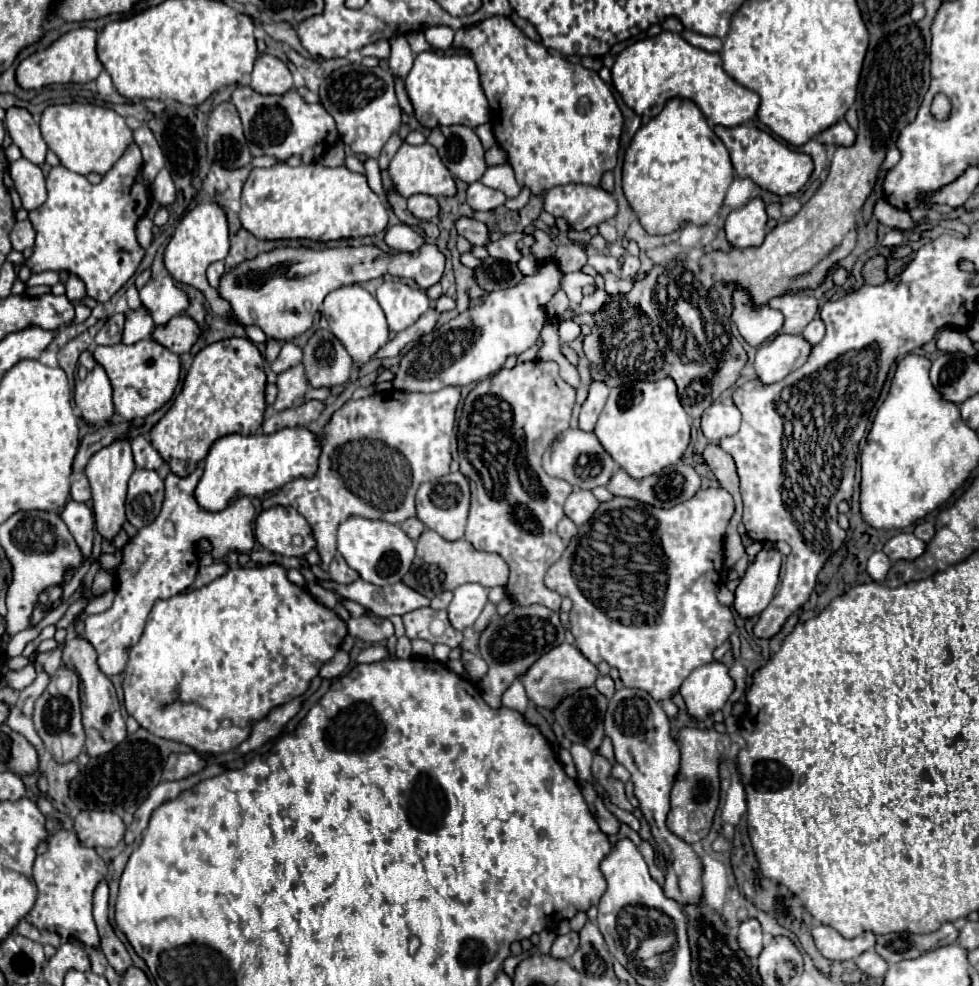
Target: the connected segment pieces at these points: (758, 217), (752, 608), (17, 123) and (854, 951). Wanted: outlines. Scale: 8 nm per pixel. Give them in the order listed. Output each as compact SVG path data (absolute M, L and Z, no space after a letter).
M755 198L739 210L733 210L725 220L725 234L731 248L761 246L765 238L767 214L765 204Z
M765 542L761 552L751 560L735 590L735 612L743 618L751 618L761 614L771 598L775 596L775 588L779 582L781 570L781 552L775 542Z
M9 108L7 120L5 120L7 132L15 146L19 146L23 158L27 158L33 164L43 164L47 154L47 144L39 132L39 126L35 124L33 116L25 108Z
M815 924L813 938L815 938L819 952L829 960L853 960L853 958L861 956L863 952L875 948L875 934L873 932L865 932L865 936L857 936L857 938L847 940L831 926Z

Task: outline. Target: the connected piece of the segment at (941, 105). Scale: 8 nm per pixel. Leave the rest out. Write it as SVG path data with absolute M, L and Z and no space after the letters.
M937 94L933 104L931 104L931 114L937 118L937 120L947 120L951 116L951 102L945 94Z

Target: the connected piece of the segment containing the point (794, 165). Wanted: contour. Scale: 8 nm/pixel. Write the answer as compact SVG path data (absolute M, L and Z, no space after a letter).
M715 126L715 134L727 146L737 176L753 180L759 188L763 188L771 194L787 196L787 194L799 192L813 172L813 162L807 154L791 150L787 144L775 140L773 136L769 136L767 132L763 132L755 126L737 126L737 128Z

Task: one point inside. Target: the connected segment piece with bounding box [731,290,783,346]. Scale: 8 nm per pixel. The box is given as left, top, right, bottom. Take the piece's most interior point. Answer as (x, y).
(756, 325)

